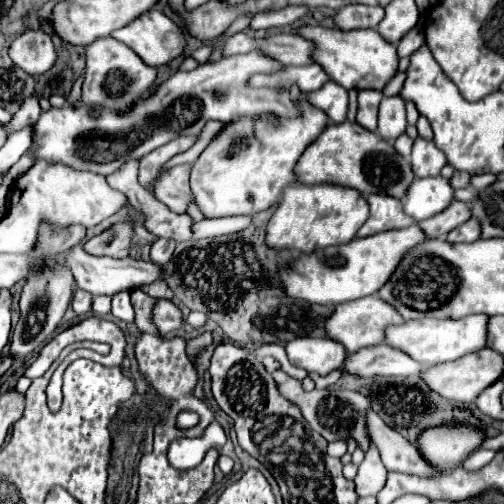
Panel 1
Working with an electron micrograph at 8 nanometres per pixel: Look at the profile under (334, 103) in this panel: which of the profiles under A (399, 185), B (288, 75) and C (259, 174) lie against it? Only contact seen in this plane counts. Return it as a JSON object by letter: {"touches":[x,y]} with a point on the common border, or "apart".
{"A":{"touches":[338,122]},"B":{"touches":[320,87]},"C":{"touches":[318,107]}}

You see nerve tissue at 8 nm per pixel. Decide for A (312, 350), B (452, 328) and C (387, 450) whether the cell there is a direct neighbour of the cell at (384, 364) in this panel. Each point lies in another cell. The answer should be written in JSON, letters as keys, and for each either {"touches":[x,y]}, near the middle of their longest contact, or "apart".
{"A":{"touches":[344,361]},"B":{"touches":[406,354]},"C":"apart"}

